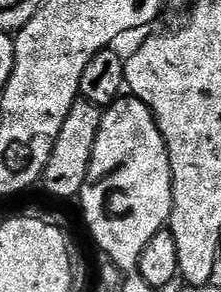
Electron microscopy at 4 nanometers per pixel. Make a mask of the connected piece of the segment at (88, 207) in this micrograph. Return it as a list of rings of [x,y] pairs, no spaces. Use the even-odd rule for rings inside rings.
[[[122,95],[103,110],[90,171],[78,201],[98,249],[123,271],[139,266],[146,243],[171,220],[173,185],[168,149],[153,113],[137,97]]]

